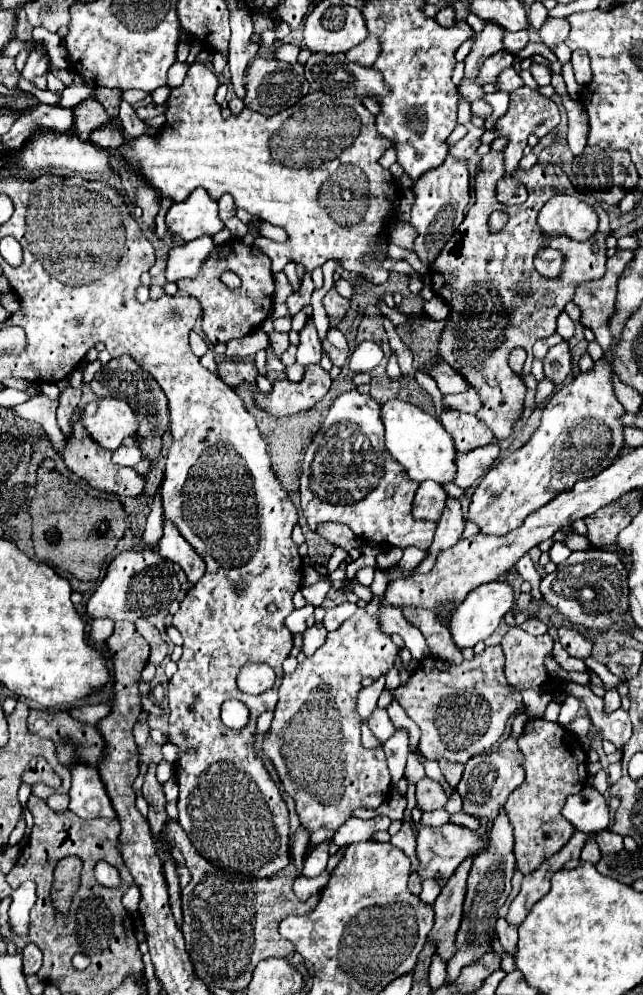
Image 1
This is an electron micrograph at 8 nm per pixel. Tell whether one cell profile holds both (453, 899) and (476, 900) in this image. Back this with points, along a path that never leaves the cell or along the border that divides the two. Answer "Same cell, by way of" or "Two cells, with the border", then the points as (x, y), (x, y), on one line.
Two cells, with the border (447, 962), (455, 956), (458, 949), (456, 938), (461, 921), (463, 920), (463, 905), (467, 894), (466, 882), (469, 878), (474, 856)

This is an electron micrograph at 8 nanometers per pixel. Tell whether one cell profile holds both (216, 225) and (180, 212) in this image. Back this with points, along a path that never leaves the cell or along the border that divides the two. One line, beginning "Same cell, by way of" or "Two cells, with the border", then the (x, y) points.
Same cell, by way of (198, 214)

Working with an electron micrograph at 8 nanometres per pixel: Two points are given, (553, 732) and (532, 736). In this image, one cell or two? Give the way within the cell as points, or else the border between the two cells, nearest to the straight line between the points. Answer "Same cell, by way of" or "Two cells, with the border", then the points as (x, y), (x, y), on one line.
Same cell, by way of (542, 736)

